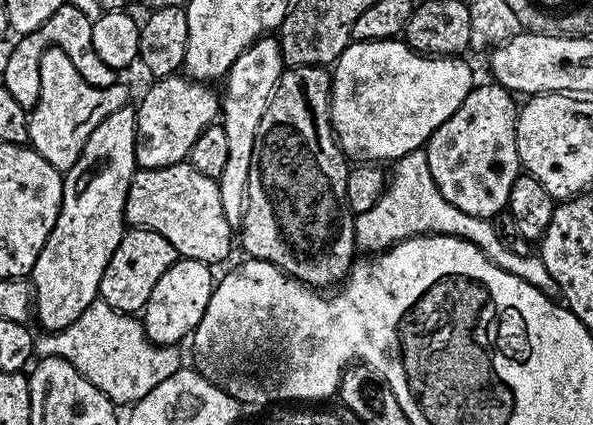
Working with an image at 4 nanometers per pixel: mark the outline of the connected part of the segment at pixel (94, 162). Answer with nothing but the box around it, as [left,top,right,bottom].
[30,106,137,332]

